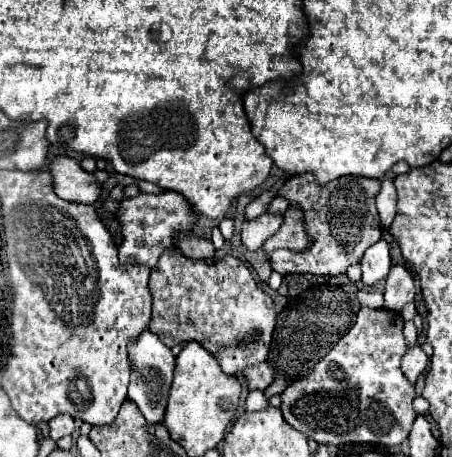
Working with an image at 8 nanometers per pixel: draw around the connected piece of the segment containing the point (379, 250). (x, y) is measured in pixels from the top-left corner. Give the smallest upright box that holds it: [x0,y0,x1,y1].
[360,239,392,285]

